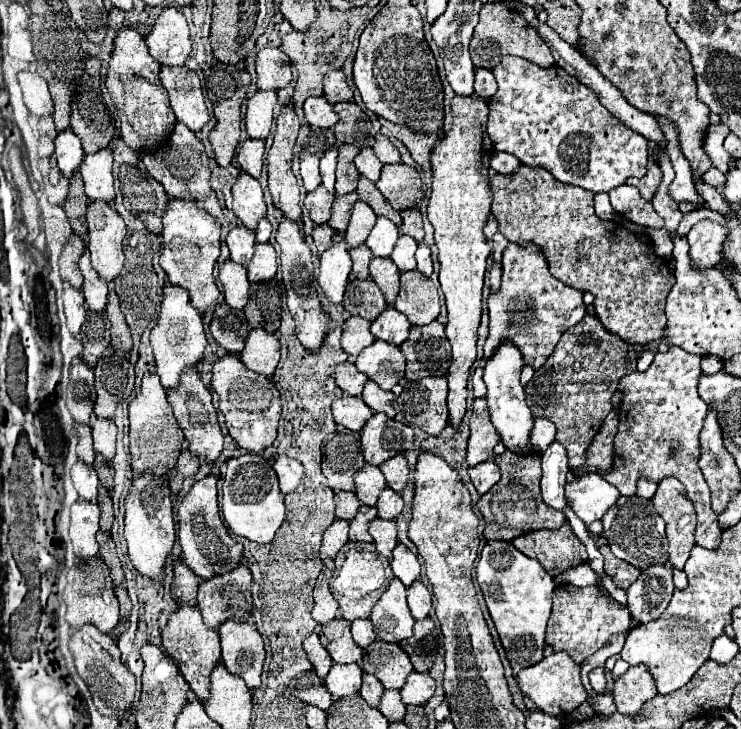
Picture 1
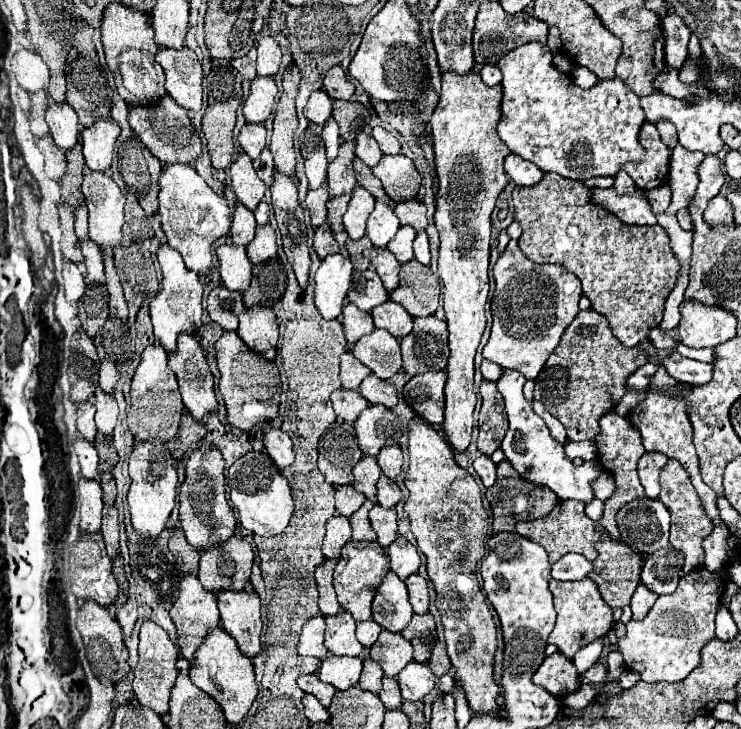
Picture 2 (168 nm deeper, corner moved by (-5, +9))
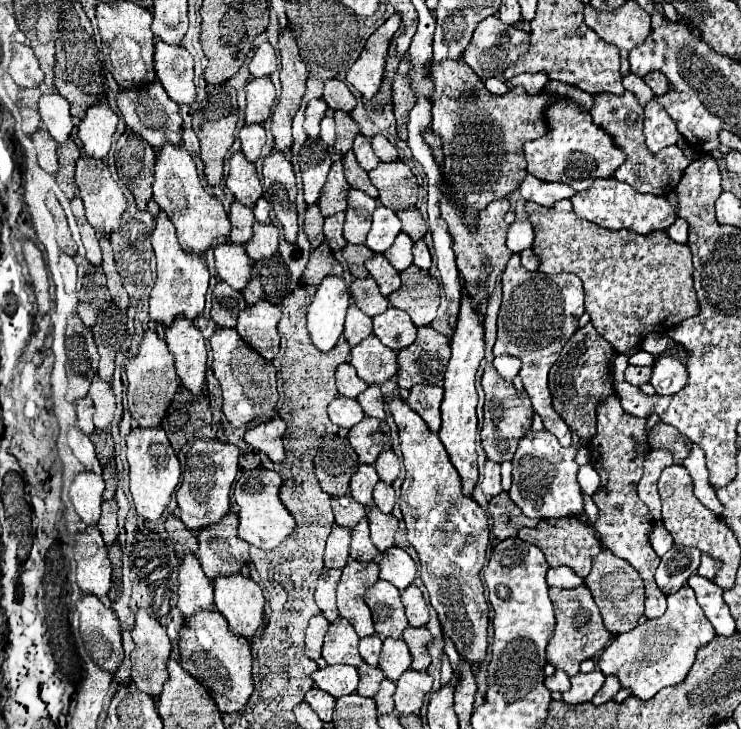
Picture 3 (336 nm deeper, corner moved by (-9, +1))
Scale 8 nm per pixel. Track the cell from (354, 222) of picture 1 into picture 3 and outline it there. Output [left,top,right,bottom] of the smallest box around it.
[344,190,378,244]

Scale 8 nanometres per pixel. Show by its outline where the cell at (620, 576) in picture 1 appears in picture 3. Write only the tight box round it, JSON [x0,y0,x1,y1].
[586,550,644,634]

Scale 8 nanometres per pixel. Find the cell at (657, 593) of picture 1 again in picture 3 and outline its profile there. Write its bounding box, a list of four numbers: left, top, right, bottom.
[656,548,700,596]

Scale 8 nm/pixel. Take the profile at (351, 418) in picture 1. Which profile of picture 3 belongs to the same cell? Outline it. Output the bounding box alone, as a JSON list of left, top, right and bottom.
[328,396,366,428]

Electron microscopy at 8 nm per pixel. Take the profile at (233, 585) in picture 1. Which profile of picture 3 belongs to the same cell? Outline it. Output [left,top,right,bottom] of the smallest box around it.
[198,502,250,582]

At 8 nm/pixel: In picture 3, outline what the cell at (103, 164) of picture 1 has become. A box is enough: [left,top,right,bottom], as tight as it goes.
[78,104,118,160]

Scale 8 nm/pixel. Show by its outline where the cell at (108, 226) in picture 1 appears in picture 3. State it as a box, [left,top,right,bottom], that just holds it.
[76,156,126,236]

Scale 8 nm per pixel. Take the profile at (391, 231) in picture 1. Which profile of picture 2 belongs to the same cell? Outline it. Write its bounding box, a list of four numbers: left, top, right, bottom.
[366,202,400,248]

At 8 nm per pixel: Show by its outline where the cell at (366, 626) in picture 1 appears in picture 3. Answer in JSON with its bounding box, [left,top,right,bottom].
[360,634,382,666]

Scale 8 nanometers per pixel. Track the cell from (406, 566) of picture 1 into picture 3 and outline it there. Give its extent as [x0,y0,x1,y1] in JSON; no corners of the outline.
[380,546,416,590]

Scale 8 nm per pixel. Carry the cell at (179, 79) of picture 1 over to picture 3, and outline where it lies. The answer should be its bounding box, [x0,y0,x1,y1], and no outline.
[154,42,196,106]

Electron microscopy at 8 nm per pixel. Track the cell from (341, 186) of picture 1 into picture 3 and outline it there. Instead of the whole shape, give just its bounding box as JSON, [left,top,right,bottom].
[318,160,350,216]

